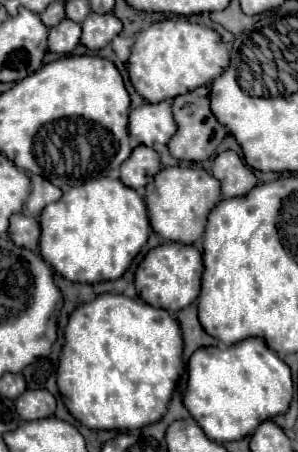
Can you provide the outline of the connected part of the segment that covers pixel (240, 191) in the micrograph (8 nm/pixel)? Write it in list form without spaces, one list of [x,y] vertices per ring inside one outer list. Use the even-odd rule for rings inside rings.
[[[220,152],[214,158],[214,166],[212,166],[212,174],[214,178],[220,180],[222,184],[222,194],[224,198],[232,198],[232,196],[244,196],[248,190],[252,190],[256,186],[256,176],[254,172],[242,162],[242,158],[232,152]]]

